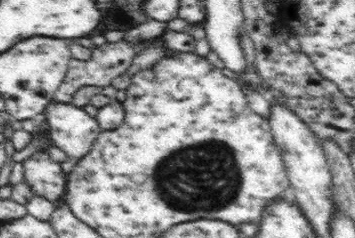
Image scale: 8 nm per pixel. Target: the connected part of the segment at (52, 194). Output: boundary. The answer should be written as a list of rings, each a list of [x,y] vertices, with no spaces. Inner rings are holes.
[[[47,151],[34,152],[28,159],[22,161],[24,166],[23,181],[32,188],[34,195],[40,195],[56,202],[65,193],[67,175],[60,163],[52,161]]]

